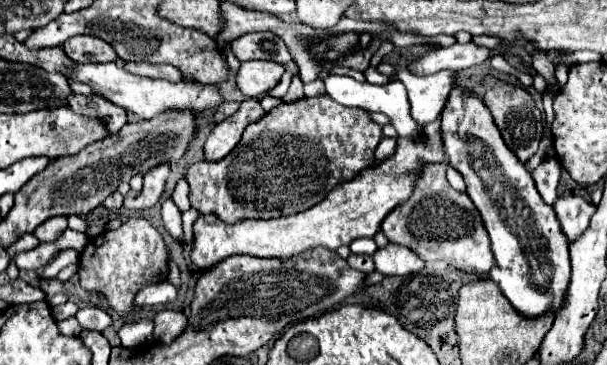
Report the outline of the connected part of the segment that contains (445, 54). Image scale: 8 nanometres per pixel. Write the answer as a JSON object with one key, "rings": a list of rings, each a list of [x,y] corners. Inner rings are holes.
{"rings":[[[455,43],[451,47],[439,47],[415,59],[409,65],[409,71],[417,75],[433,75],[443,69],[467,69],[483,63],[485,59],[489,59],[487,47],[479,47],[475,43],[465,43],[465,45]]]}

